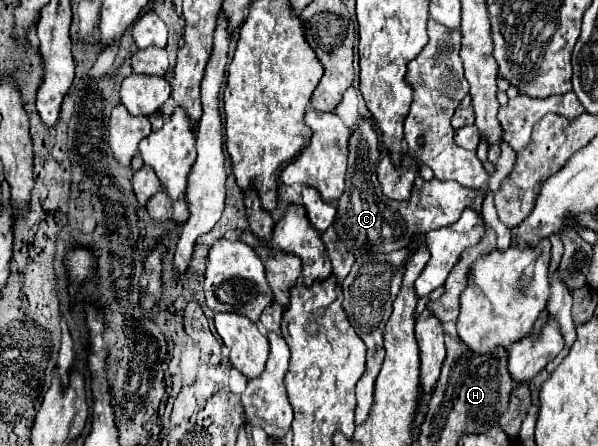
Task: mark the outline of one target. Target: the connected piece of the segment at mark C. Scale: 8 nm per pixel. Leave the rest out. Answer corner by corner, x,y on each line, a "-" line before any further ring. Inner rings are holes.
359,118
359,124
349,138
347,188
339,198
339,216
335,220
335,230
339,232
339,238
343,240
343,244
351,254
359,256
365,254
367,250
375,252
401,250
409,246
415,236
457,222
463,208
475,208
475,212
481,214
483,196
487,196
487,192
471,192
459,186
457,182
439,182
437,178
423,180
421,176
417,176
417,180
413,182
413,196
407,202
387,200
379,190
375,174
377,158
379,158
379,136
373,130
373,122

